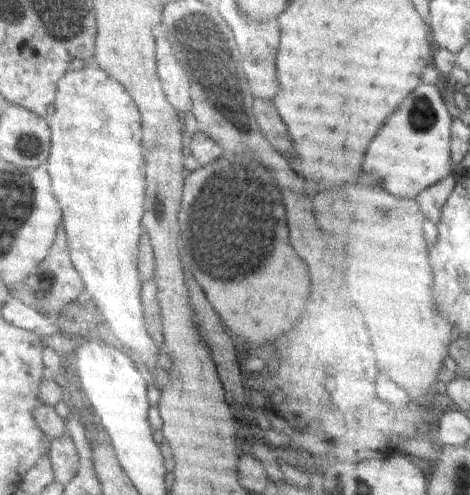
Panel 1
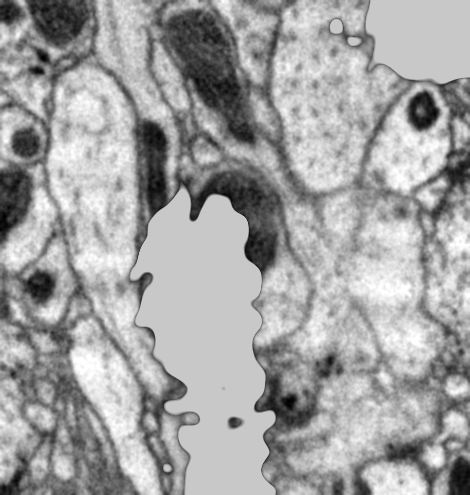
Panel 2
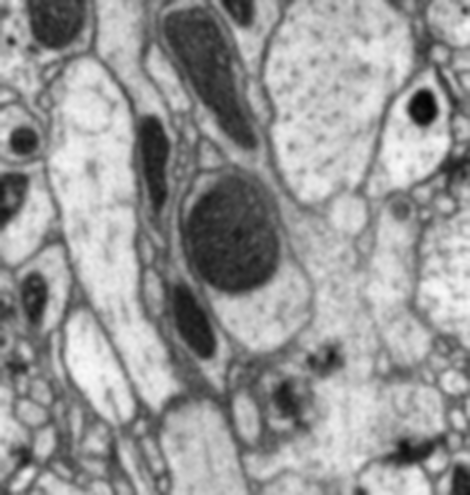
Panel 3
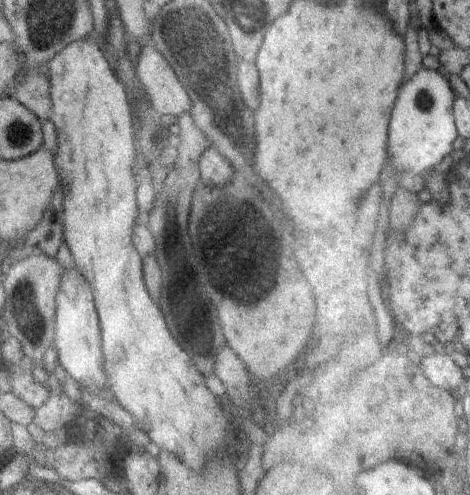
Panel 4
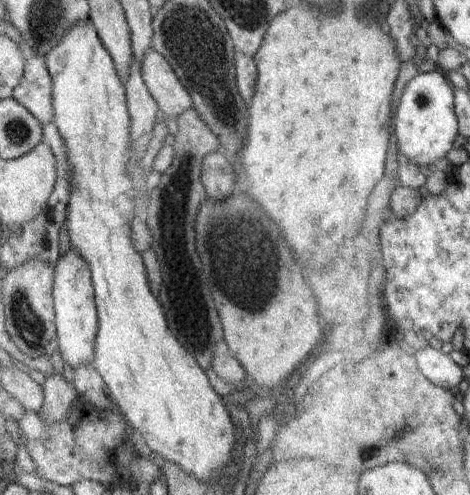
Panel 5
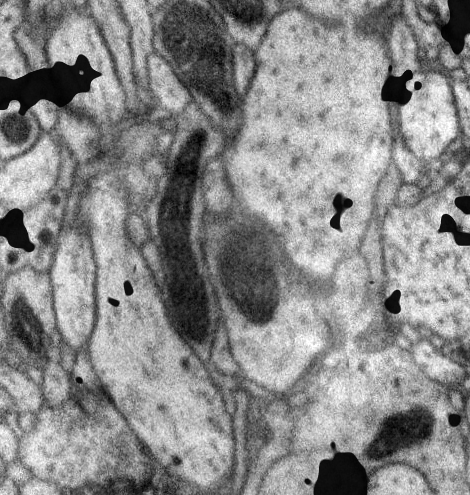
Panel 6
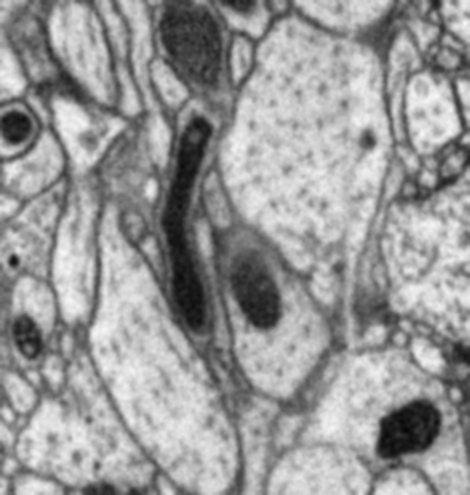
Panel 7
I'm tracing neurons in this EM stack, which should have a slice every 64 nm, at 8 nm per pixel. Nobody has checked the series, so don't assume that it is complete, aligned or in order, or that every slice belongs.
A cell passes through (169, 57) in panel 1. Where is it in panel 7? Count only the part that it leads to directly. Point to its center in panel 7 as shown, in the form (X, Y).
(174, 93)

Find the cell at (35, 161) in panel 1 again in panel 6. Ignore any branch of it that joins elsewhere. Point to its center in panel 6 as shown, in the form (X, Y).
(13, 130)

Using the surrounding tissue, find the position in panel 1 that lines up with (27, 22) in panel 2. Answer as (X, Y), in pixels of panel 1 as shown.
(27, 22)

